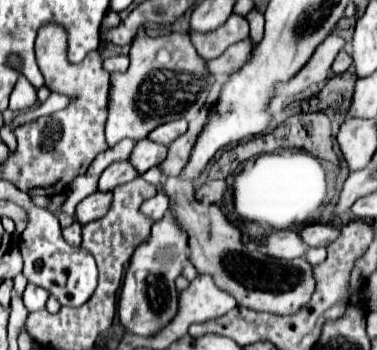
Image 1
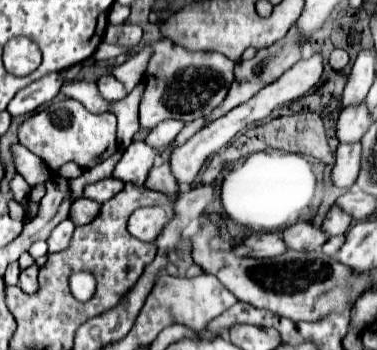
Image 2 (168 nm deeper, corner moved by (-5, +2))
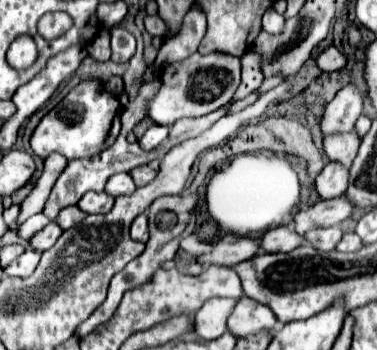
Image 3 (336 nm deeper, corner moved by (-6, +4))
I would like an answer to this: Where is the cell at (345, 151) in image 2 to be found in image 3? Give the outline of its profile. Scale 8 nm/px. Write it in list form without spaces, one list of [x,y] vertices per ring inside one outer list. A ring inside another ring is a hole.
[[[326,163],[326,167],[314,179],[314,187],[316,187],[320,201],[342,197],[344,189],[348,187],[348,171],[340,169],[340,165]]]

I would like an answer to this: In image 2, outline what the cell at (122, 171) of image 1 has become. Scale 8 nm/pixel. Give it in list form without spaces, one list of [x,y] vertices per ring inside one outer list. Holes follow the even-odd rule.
[[[107,177],[107,179],[101,179],[97,183],[89,183],[85,189],[83,189],[83,197],[89,197],[89,199],[97,199],[99,203],[105,203],[107,199],[111,199],[115,193],[119,193],[123,189],[123,181],[117,179],[117,177]]]

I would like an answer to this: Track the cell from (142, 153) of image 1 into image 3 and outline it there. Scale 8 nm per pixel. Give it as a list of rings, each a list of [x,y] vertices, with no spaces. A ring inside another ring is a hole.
[[[118,173],[108,179],[104,191],[112,197],[120,197],[120,195],[130,195],[134,189],[136,189],[136,185],[134,185],[132,177],[128,173]]]

